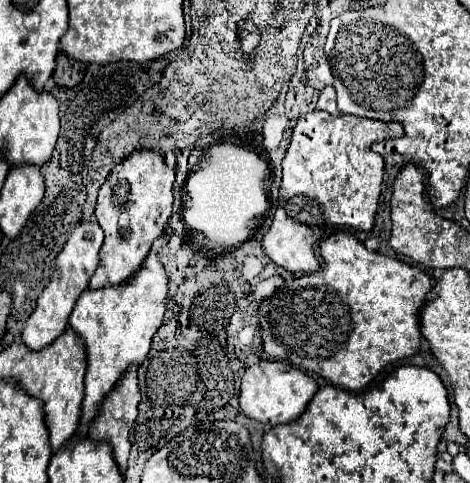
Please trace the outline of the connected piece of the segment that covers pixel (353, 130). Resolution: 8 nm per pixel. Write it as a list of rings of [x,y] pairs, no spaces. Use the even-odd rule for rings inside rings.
[[[322,110],[304,114],[292,130],[292,140],[282,162],[282,186],[278,210],[262,248],[288,272],[308,274],[320,268],[314,248],[334,228],[370,230],[378,208],[384,176],[384,158],[372,152],[372,144],[386,138],[386,124],[360,116],[332,116]]]

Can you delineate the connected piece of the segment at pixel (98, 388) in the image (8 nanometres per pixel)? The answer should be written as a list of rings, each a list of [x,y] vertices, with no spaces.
[[[150,250],[140,270],[130,276],[120,286],[108,286],[90,290],[86,288],[70,314],[70,326],[78,336],[86,342],[88,368],[86,368],[86,396],[82,402],[82,420],[78,428],[78,436],[86,436],[90,420],[96,416],[102,398],[114,388],[118,378],[126,372],[126,368],[134,362],[142,362],[150,350],[152,336],[162,326],[162,318],[166,312],[166,294],[168,294],[168,272],[158,258],[156,250]]]

